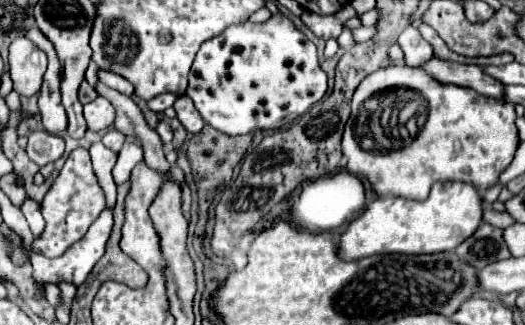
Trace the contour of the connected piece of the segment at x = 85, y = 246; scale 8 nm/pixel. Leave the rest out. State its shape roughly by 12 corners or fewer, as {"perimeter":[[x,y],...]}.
{"perimeter":[[113,213],[57,259],[29,253],[39,285],[81,285],[105,253]]}

